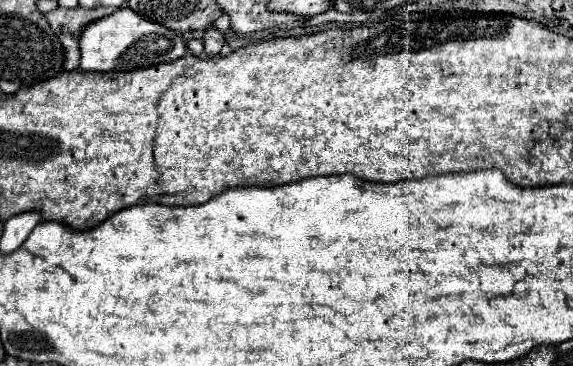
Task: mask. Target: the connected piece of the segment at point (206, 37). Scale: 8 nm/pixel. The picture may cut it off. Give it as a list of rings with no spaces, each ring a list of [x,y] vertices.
[[[207,28],[205,34],[203,34],[203,46],[205,46],[205,48],[203,48],[203,54],[215,56],[215,54],[219,54],[221,48],[225,46],[225,38],[223,38],[223,34],[221,34],[219,30]]]

